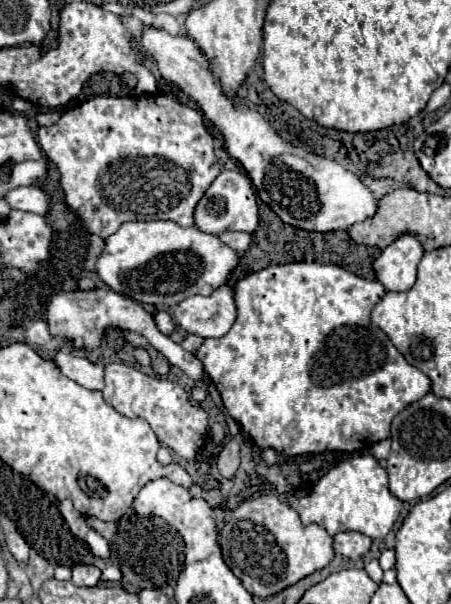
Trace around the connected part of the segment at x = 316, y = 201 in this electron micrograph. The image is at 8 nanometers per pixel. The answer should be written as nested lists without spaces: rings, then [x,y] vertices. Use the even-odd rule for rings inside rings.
[[[149,28],[143,32],[143,46],[157,60],[161,76],[199,104],[203,116],[221,132],[229,156],[233,156],[253,180],[259,198],[285,224],[303,230],[331,232],[349,230],[353,224],[375,216],[379,202],[359,176],[305,146],[293,146],[257,110],[225,94],[221,82],[209,70],[207,58],[191,38],[169,36],[163,30]]]

